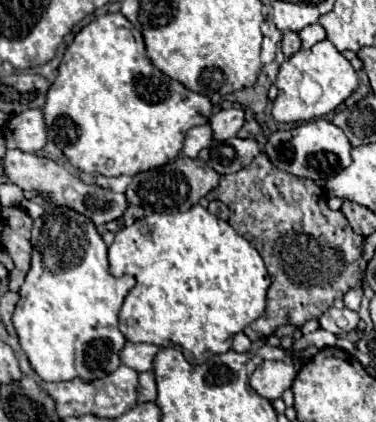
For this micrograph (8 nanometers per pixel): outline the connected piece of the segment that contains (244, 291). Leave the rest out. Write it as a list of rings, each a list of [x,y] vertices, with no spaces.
[[[196,204],[192,206],[190,210],[186,212],[178,212],[178,214],[150,214],[142,220],[136,220],[132,226],[126,226],[122,228],[112,246],[108,248],[108,262],[110,262],[110,274],[112,276],[134,276],[136,278],[136,286],[130,290],[128,298],[124,300],[124,306],[120,310],[120,332],[126,336],[128,342],[148,342],[148,344],[154,344],[154,346],[160,346],[160,348],[178,348],[186,360],[190,360],[190,364],[202,364],[206,360],[210,360],[212,356],[216,354],[222,354],[222,352],[228,352],[230,350],[230,338],[234,338],[238,332],[242,332],[252,320],[256,320],[262,312],[264,312],[264,306],[266,306],[266,292],[270,288],[270,276],[266,272],[266,266],[264,266],[264,260],[260,258],[260,254],[240,236],[234,232],[234,228],[224,222],[224,220],[218,220],[214,214],[210,214],[204,206]]]

